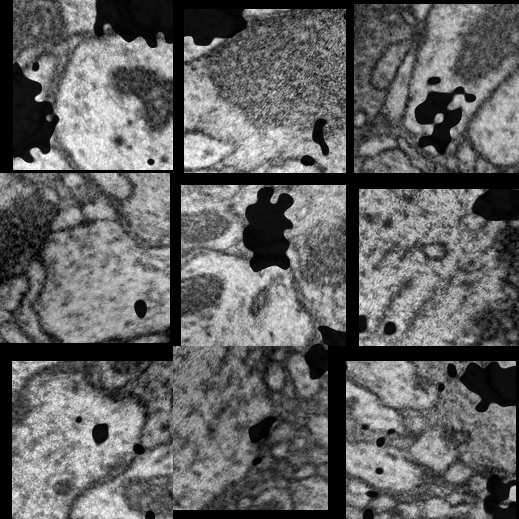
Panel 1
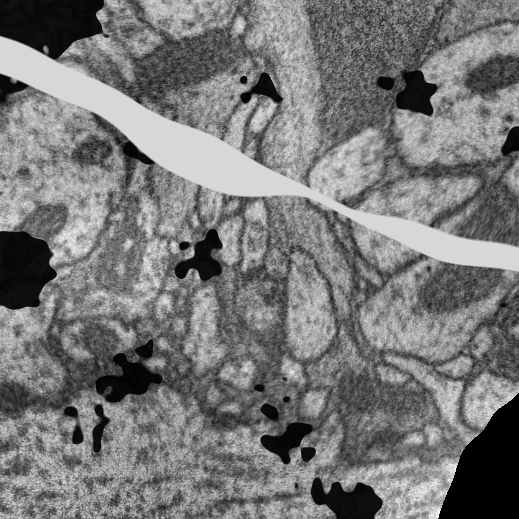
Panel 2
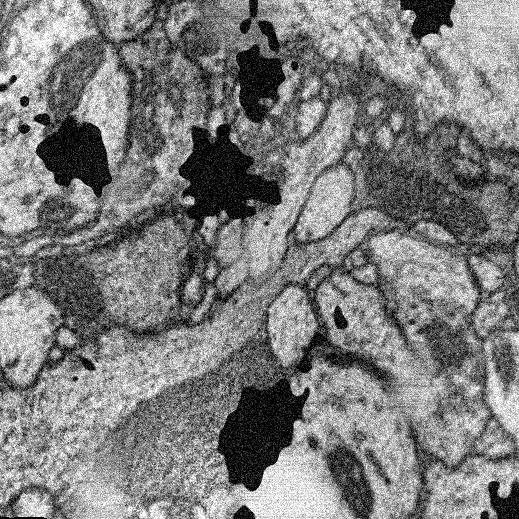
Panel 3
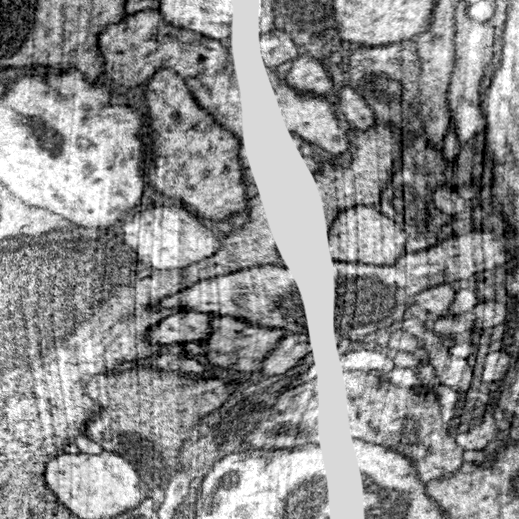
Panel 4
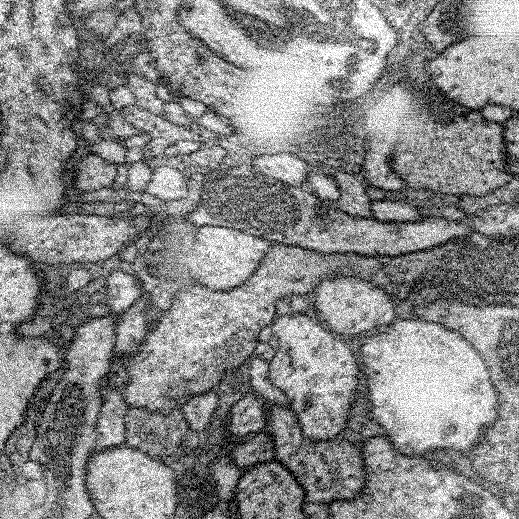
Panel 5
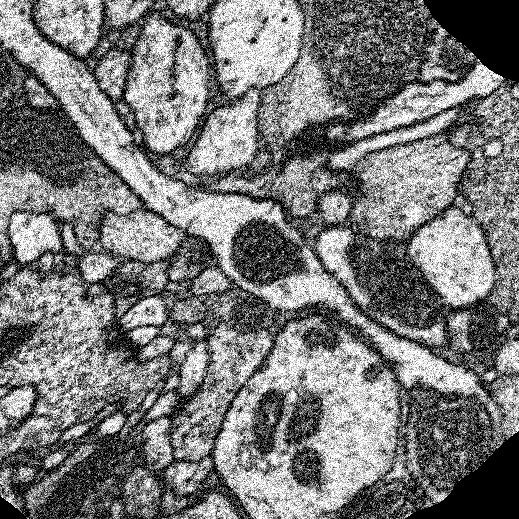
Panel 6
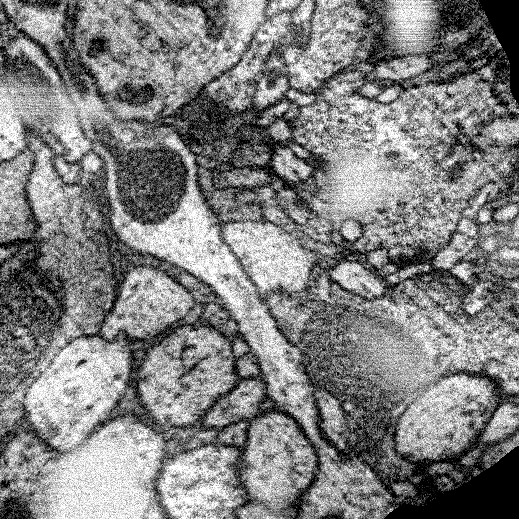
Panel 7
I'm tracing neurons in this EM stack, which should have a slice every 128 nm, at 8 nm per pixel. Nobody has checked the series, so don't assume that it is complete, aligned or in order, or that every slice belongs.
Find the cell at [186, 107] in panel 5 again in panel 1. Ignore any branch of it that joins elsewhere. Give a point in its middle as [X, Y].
[358, 494]

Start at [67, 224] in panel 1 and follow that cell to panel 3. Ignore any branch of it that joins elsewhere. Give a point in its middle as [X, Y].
[67, 339]

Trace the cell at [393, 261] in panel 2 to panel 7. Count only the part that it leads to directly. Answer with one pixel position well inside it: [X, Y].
[182, 372]

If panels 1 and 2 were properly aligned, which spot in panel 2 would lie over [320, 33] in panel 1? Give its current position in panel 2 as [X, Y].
[403, 44]

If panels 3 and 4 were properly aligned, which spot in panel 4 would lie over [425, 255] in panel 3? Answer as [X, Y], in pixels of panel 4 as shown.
[333, 120]

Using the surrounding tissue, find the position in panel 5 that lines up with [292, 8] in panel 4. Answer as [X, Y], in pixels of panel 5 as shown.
[218, 509]

